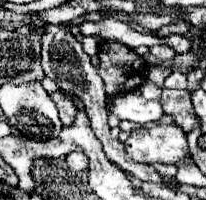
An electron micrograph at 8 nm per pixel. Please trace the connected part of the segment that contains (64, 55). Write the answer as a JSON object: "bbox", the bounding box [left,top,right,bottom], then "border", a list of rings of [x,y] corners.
{"bbox":[41,26,163,184],"border":[[[45,26],[47,32],[43,34],[43,46],[41,46],[41,66],[43,66],[43,72],[45,76],[49,76],[53,82],[57,82],[57,86],[63,90],[63,92],[69,92],[69,94],[75,94],[83,106],[85,106],[85,112],[91,120],[91,128],[95,132],[95,136],[99,138],[99,142],[103,144],[103,150],[105,154],[121,168],[125,170],[127,174],[143,180],[143,182],[155,182],[155,184],[163,184],[161,176],[155,172],[153,166],[149,164],[137,164],[133,162],[131,158],[127,158],[125,150],[123,150],[123,144],[115,138],[111,138],[109,134],[109,124],[107,124],[107,110],[105,110],[105,88],[103,88],[103,80],[101,76],[97,74],[97,68],[89,62],[89,56],[85,54],[85,50],[81,48],[81,44],[75,40],[75,36],[63,28],[63,26]]]}

